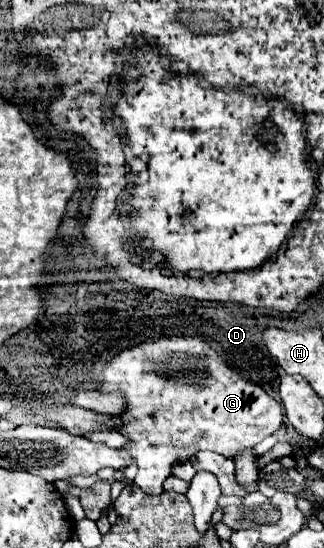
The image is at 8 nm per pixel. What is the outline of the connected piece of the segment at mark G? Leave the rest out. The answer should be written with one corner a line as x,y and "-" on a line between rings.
163,337
161,341
149,341
115,353
105,363
105,383
99,391
121,391
129,399
129,411
121,415
125,421
121,433
133,441
125,449
137,459
141,469
135,477
135,485
149,495
163,493
163,481
171,475
175,463
191,459
199,451
213,451
233,459
241,451
251,449
265,437
273,435
283,423
281,405
259,385
241,379
241,375
229,369
199,337

